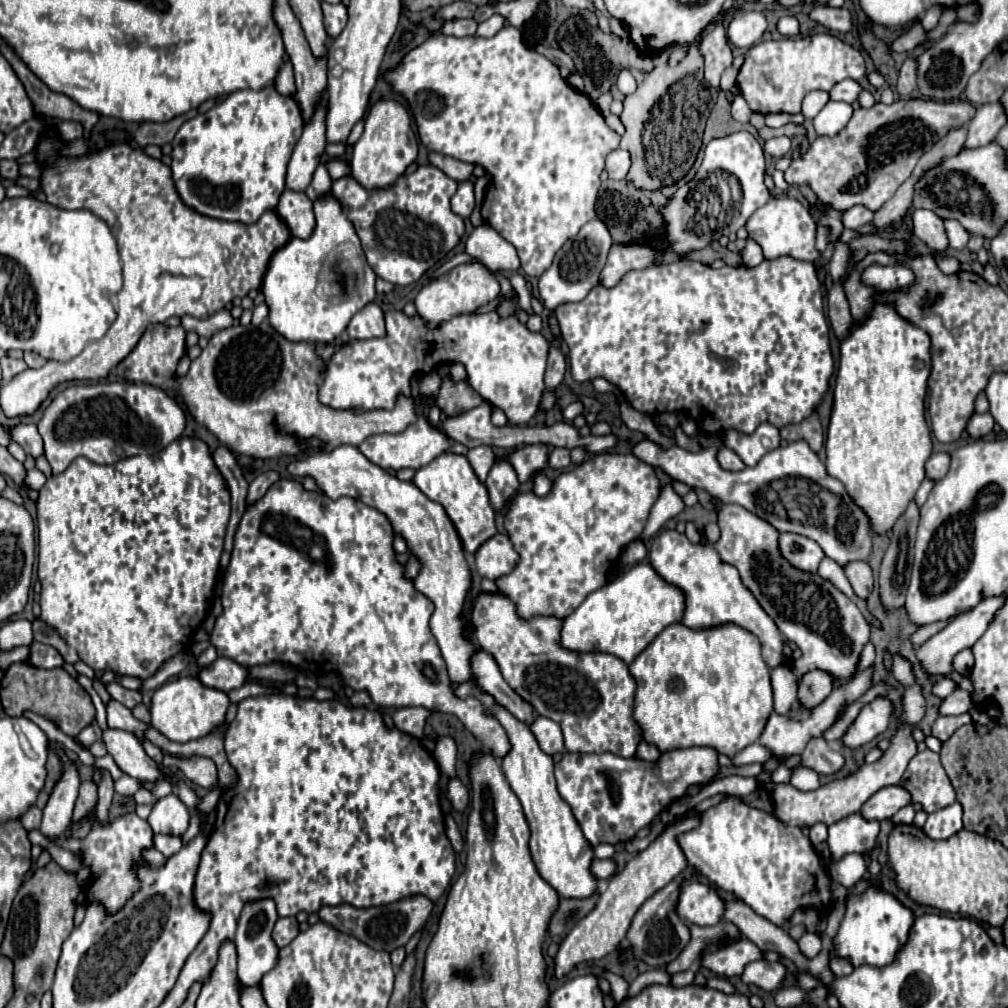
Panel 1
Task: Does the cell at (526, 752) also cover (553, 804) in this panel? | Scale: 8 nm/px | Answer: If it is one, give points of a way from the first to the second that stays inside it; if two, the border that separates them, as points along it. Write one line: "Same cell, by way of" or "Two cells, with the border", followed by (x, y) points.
Same cell, by way of (550, 801)

